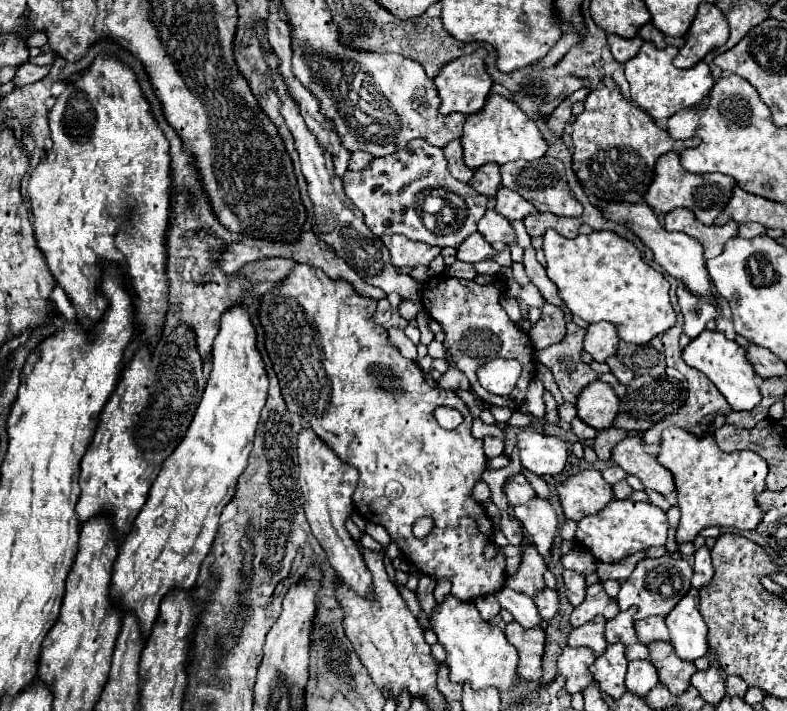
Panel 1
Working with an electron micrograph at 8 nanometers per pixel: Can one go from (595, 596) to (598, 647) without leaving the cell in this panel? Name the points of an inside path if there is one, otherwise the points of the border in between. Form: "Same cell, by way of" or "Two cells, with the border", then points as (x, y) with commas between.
Two cells, with the border (573, 629), (597, 617), (604, 617), (607, 621)

